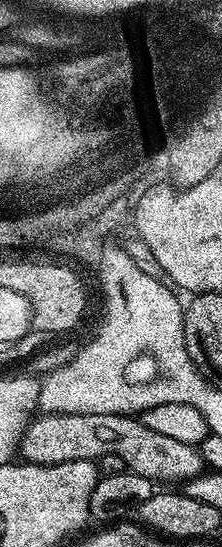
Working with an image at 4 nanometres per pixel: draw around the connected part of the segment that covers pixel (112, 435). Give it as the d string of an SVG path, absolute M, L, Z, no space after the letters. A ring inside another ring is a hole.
M52 412L32 419L19 441L18 455L29 464L60 464L74 460L98 461L106 452L116 452L125 458L130 471L153 482L179 480L186 482L204 471L205 465L198 447L176 442L165 434L156 434L131 414L65 414Z

